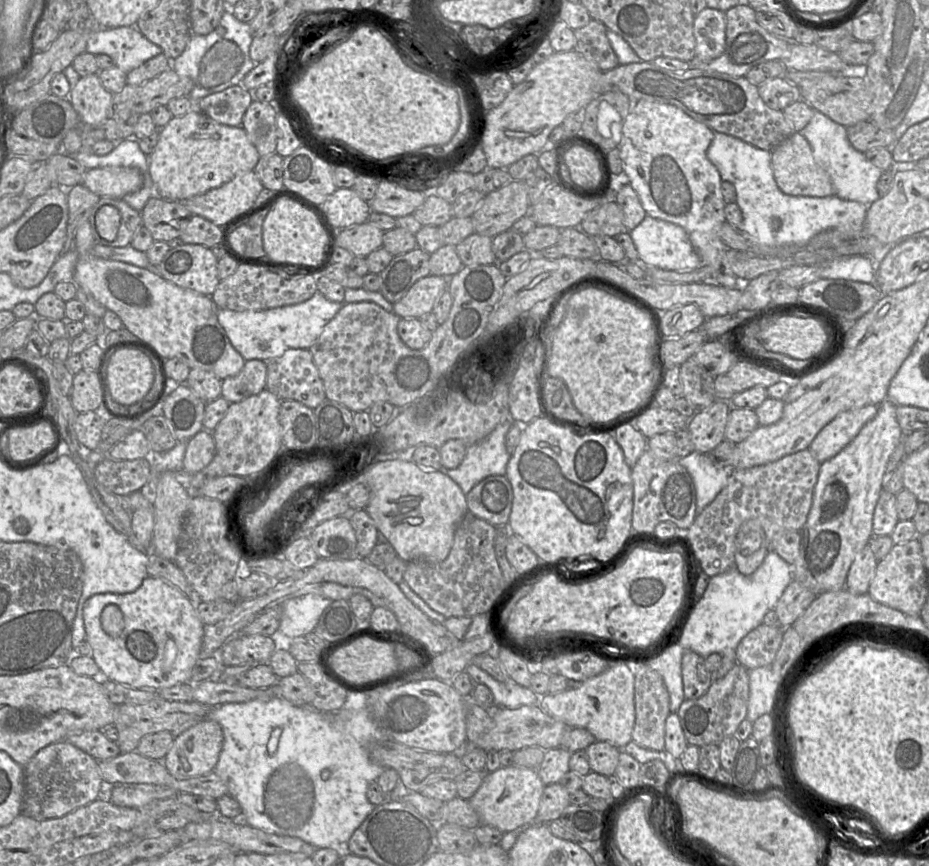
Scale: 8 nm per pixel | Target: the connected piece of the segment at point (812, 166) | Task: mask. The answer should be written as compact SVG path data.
M794 132L771 151L771 166L779 189L791 196L827 197L835 195L828 173L814 160L809 142L799 132Z

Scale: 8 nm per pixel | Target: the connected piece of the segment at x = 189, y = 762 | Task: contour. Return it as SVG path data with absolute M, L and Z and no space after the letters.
M205 717L174 738L162 762L178 780L203 776L215 769L223 743L221 726Z

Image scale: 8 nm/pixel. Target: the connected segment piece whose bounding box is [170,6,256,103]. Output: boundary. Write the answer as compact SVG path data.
M226 6L218 26L207 35L193 34L182 54L170 61L170 69L192 80L193 88L188 97L197 103L205 96L242 83L245 75L256 65L249 54L251 43L249 24L237 20Z

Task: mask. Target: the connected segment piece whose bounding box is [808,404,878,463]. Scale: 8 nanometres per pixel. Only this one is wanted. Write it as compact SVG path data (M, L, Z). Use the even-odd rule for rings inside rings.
M868 404L839 413L818 432L808 449L819 463L834 457L874 418L877 409L878 405Z

